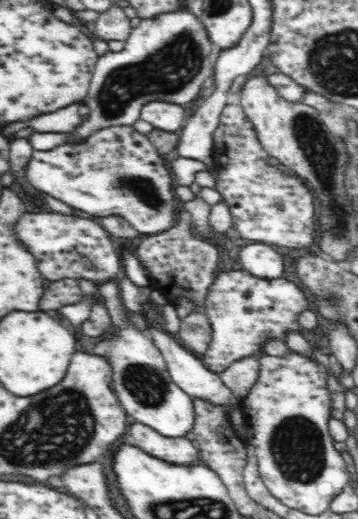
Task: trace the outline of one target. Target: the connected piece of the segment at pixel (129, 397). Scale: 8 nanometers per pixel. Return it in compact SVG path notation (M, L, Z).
M117 275L96 285L112 322L112 334L93 347L93 354L105 357L111 365L112 390L131 419L147 424L163 436L185 436L194 424L193 398L173 382L167 362L153 339L143 333L140 320L125 308L119 288L121 277Z

